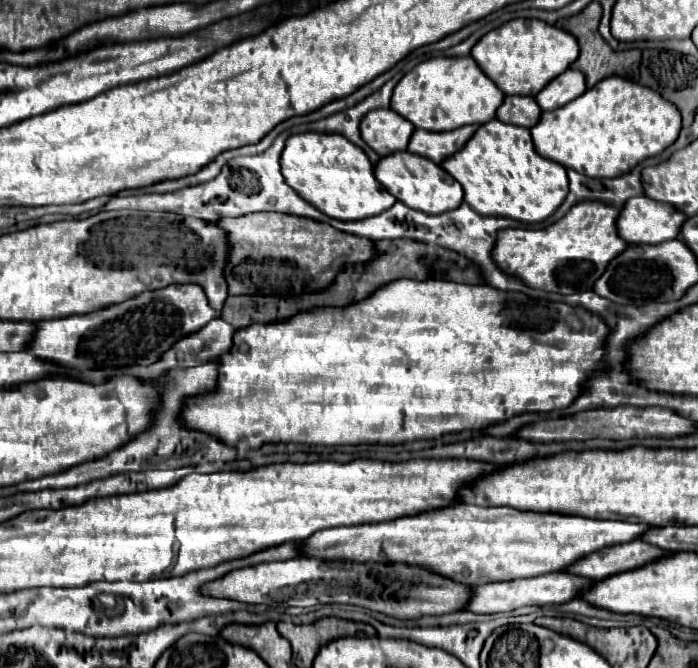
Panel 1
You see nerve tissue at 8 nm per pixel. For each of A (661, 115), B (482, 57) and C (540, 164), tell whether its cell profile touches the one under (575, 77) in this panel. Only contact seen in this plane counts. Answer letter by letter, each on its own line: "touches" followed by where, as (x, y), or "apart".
A: touches (566, 103)
B: touches (553, 78)
C: apart

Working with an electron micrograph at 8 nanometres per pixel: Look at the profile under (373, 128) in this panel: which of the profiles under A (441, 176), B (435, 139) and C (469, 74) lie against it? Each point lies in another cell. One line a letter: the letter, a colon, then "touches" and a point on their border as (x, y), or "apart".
A: touches (393, 152)
B: touches (410, 138)
C: touches (403, 117)

